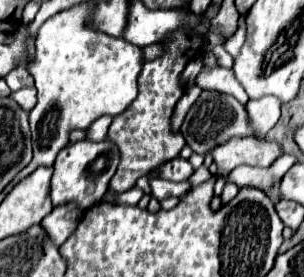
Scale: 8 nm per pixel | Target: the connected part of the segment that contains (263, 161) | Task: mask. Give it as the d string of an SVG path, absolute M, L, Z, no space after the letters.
M252 136L246 138L230 138L226 144L212 148L212 156L218 164L218 174L228 176L236 166L270 166L280 156L280 146L270 144L266 140L256 140Z

